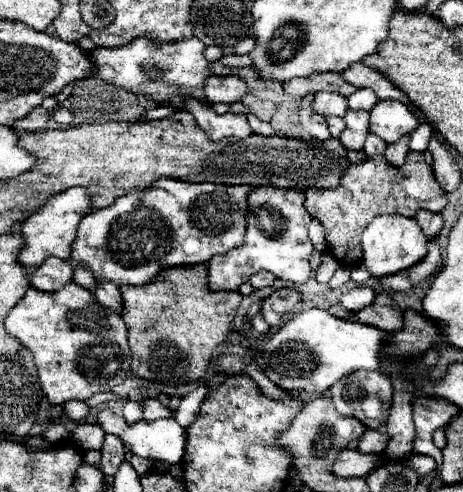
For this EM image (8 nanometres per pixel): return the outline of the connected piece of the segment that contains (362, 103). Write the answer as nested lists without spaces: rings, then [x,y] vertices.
[[[356,90],[350,98],[348,104],[352,110],[370,110],[378,102],[376,94],[372,90]]]

